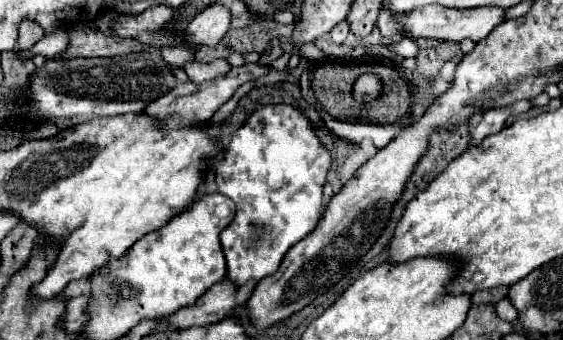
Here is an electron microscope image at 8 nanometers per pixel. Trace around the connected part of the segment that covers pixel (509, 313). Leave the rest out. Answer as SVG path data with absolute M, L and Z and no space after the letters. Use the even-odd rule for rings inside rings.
M501 299L495 307L497 307L497 313L499 313L505 321L515 321L515 319L517 319L517 311L515 311L515 307L513 307L507 299Z

